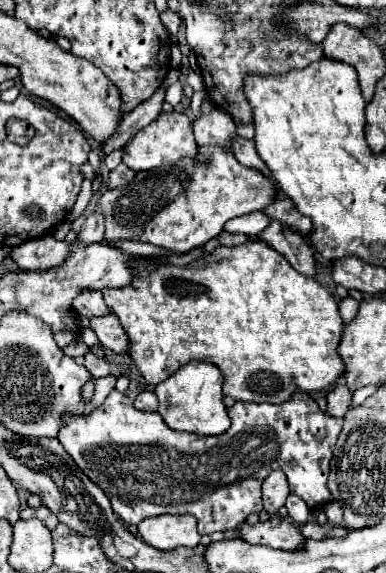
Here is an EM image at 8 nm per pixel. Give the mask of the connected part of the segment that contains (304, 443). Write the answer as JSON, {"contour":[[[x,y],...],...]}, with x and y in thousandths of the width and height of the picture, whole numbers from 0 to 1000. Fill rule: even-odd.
{"contour":[[[295,681],[285,684],[285,695],[275,695],[275,702],[238,723],[171,726],[166,743],[150,754],[150,768],[192,799],[202,817],[212,817],[218,827],[275,859],[290,876],[290,890],[332,918],[352,918],[363,908],[415,897],[503,897],[513,908],[513,928],[544,935],[549,928],[617,921],[642,897],[679,892],[684,834],[720,817],[741,824],[751,859],[777,866],[798,887],[813,890],[860,876],[860,862],[845,841],[886,740],[886,729],[829,719],[808,691],[762,688],[762,695],[736,705],[611,702],[601,709],[601,747],[591,754],[565,761],[513,761],[487,754],[451,754],[425,740],[409,719],[352,716],[326,688]]]}

